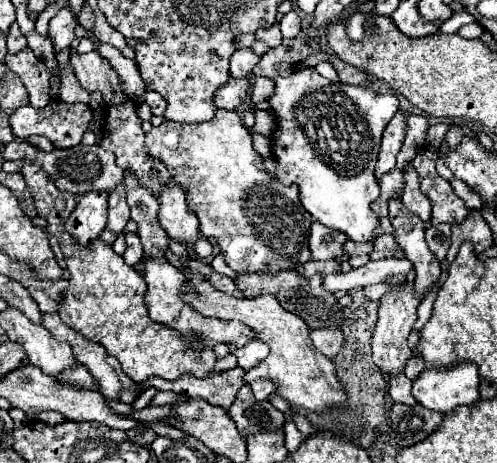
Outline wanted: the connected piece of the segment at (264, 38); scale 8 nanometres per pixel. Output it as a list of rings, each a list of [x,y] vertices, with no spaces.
[[[278,23],[272,25],[270,29],[258,29],[258,31],[254,33],[254,37],[258,41],[266,43],[270,48],[277,47],[283,41],[280,29],[278,29]]]

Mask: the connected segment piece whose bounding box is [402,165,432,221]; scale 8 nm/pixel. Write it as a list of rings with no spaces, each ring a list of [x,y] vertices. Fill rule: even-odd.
[[[408,165],[404,169],[404,193],[402,193],[402,203],[408,211],[412,211],[414,215],[418,215],[422,221],[430,221],[430,201],[426,195],[422,195],[420,191],[420,183],[418,183],[418,173],[412,169],[412,165]]]

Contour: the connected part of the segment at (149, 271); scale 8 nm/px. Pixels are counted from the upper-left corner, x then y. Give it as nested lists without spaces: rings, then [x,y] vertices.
[[[144,259],[144,263],[146,263],[144,279],[146,279],[146,285],[148,285],[148,291],[146,291],[148,315],[152,317],[152,321],[162,323],[162,325],[178,331],[180,339],[186,343],[186,347],[190,347],[194,351],[214,349],[218,343],[242,347],[248,341],[256,339],[256,333],[248,325],[244,325],[240,321],[220,321],[216,317],[204,317],[194,307],[190,307],[184,301],[184,295],[182,295],[182,287],[186,283],[186,277],[168,259],[164,259],[164,261]]]

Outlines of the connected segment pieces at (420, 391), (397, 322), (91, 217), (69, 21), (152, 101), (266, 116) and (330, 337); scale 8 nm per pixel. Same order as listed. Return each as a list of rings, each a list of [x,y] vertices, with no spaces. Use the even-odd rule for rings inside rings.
[[[456,365],[456,369],[440,373],[436,373],[436,369],[426,369],[414,381],[412,395],[426,409],[446,415],[458,405],[474,405],[480,399],[478,385],[480,375],[476,365]]]
[[[394,285],[390,293],[386,293],[380,299],[380,309],[378,309],[378,323],[372,333],[372,359],[380,367],[384,375],[398,375],[406,367],[406,359],[412,357],[412,351],[406,345],[408,333],[414,327],[416,321],[416,307],[422,301],[422,297],[412,297],[412,285]]]
[[[86,193],[78,199],[78,205],[64,221],[64,227],[80,245],[90,245],[104,231],[106,219],[108,219],[108,195]]]
[[[68,5],[50,21],[50,39],[54,45],[54,51],[62,51],[70,47],[70,41],[74,39],[74,27],[76,27],[76,15],[68,11]]]
[[[148,91],[146,103],[150,105],[150,109],[152,109],[154,115],[164,115],[164,111],[166,111],[166,107],[168,107],[168,101],[166,101],[160,93],[154,93],[154,91]]]
[[[255,110],[256,117],[256,125],[254,125],[254,131],[256,133],[260,133],[260,135],[264,135],[264,137],[268,137],[268,139],[272,139],[272,131],[274,131],[274,119],[272,119],[272,115],[265,110]]]
[[[312,329],[312,341],[322,355],[334,359],[344,345],[344,335],[340,329]]]

